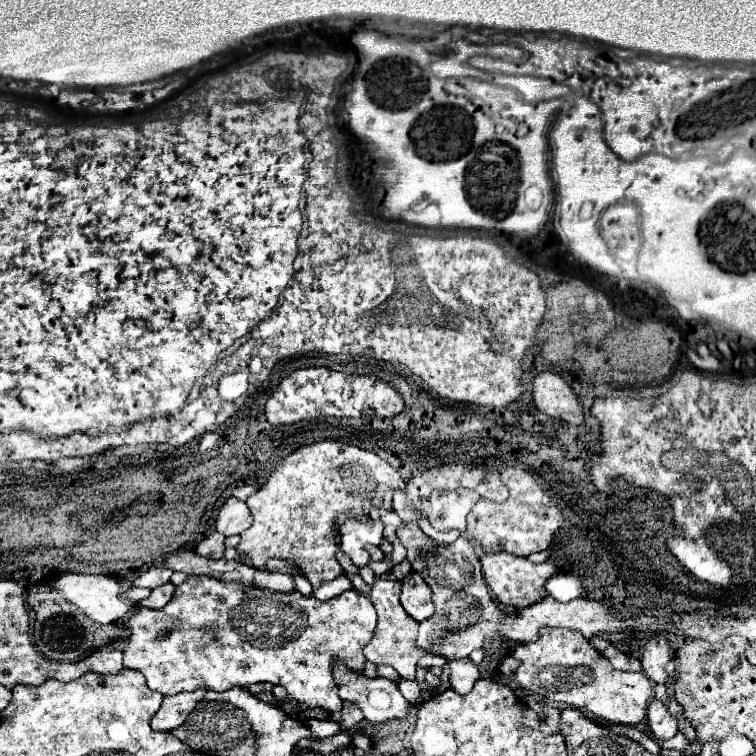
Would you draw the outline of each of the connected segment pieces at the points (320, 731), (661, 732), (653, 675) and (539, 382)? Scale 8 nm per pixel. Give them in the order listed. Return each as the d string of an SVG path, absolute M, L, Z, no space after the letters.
M305 719L305 727L311 729L315 737L331 737L339 731L339 725L333 721L319 721L319 719Z
M653 699L647 709L647 725L657 741L671 739L677 733L677 719L671 717L667 707L659 699Z
M663 635L653 637L643 651L641 657L641 665L643 665L643 673L653 681L653 683L669 683L669 675L665 673L665 665L671 659L671 649L667 645L667 639Z
M537 373L533 377L533 407L553 419L563 419L573 425L583 423L583 407L571 387L555 373Z

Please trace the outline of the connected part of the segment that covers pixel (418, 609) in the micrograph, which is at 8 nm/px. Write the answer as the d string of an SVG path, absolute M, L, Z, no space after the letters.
M417 571L403 579L401 605L415 621L423 621L433 615L433 591Z

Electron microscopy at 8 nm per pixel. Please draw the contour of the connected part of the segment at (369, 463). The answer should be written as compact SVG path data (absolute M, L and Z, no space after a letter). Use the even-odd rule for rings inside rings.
M331 439L303 445L279 465L267 485L247 499L253 523L241 533L237 551L259 571L265 571L271 559L289 559L317 589L323 581L344 574L335 556L338 546L335 527L343 525L349 517L361 523L369 521L373 507L391 509L391 497L399 489L405 489L401 475L371 451ZM341 449L345 449L345 455L341 455ZM341 481L351 485L343 485L347 489L341 489Z

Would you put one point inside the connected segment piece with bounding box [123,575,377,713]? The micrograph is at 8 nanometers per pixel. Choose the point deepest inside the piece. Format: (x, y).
(204, 651)

